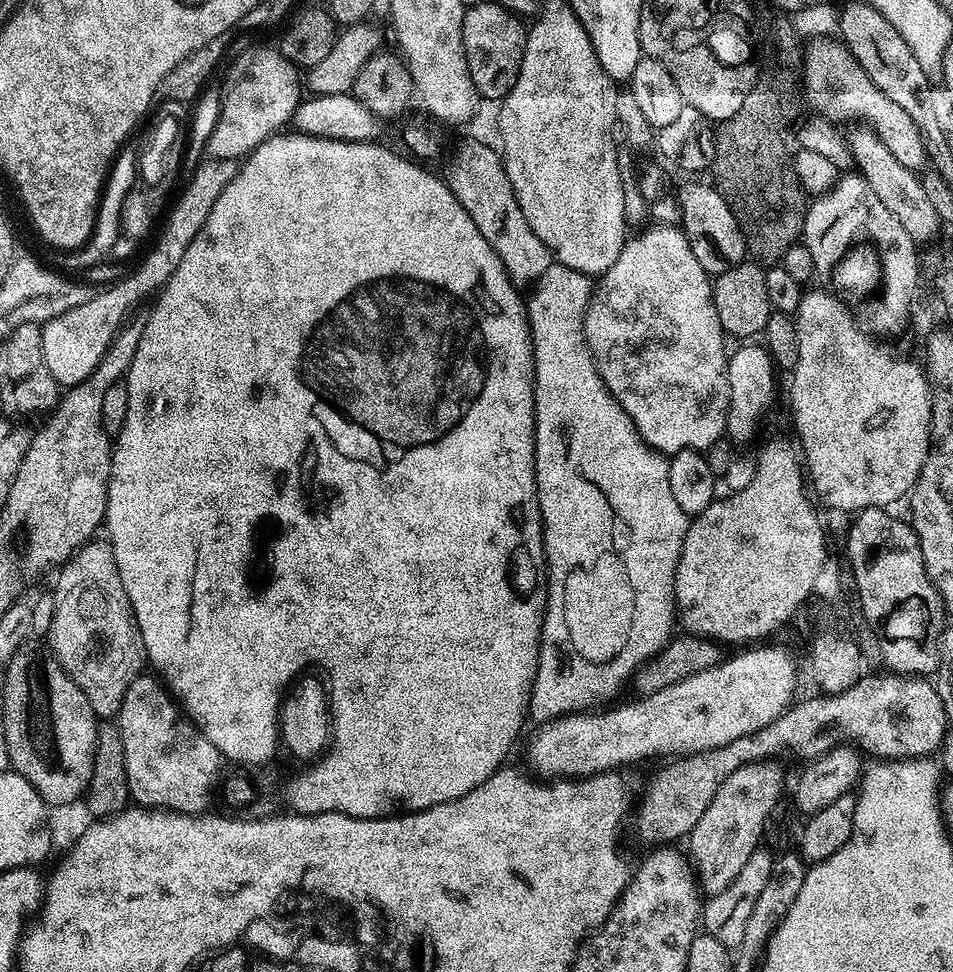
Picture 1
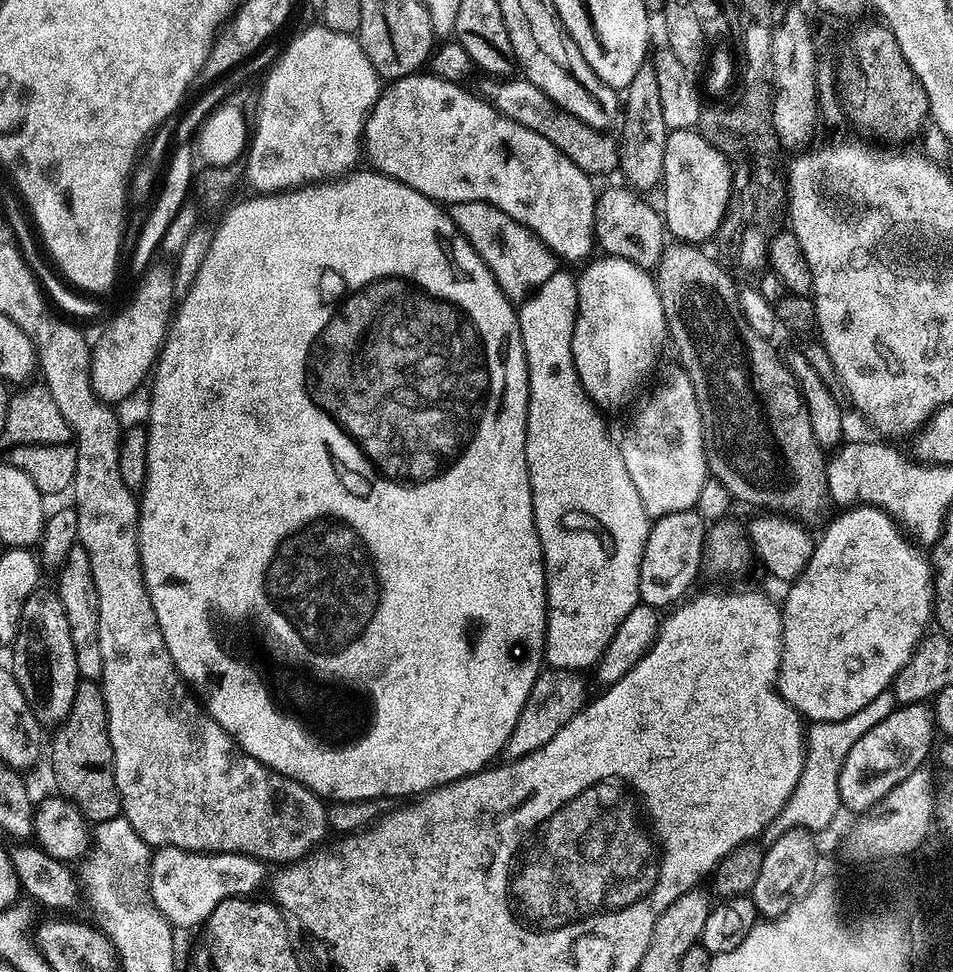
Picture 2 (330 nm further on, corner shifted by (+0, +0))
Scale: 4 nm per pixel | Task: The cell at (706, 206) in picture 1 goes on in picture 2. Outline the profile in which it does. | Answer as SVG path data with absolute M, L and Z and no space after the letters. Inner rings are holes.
M508 78L493 90L490 95L490 103L495 106L506 118L526 126L526 130L534 130L534 134L542 134L546 142L558 146L574 166L578 166L583 172L593 178L604 176L607 172L616 172L618 168L618 140L611 131L603 128L595 128L562 110L538 86L523 78Z

